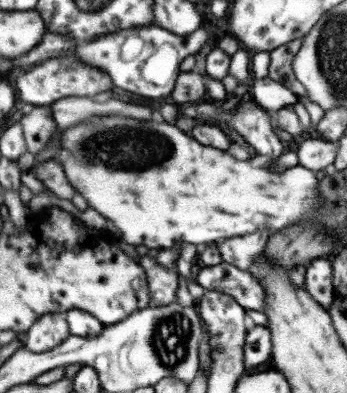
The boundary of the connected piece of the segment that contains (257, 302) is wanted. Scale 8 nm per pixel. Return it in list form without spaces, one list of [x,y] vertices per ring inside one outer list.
[[[221,261],[211,267],[203,267],[194,281],[202,288],[228,294],[243,309],[265,309],[265,295],[262,286],[256,282],[252,271],[242,271]]]

